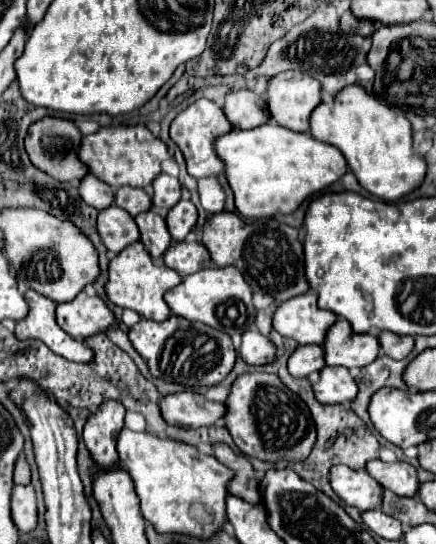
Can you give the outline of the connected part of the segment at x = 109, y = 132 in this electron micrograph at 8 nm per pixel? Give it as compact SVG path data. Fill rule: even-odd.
M117 125L117 127L101 127L97 133L85 135L79 145L79 159L91 169L95 177L111 185L113 189L119 189L123 185L131 187L147 187L161 171L161 161L167 159L167 145L151 135L151 131L145 125Z

